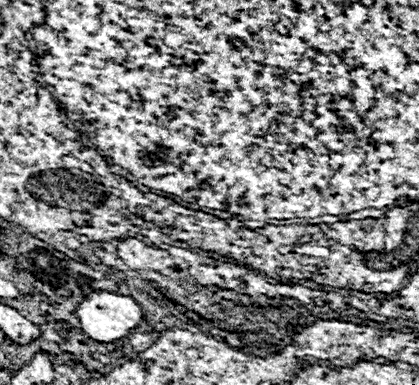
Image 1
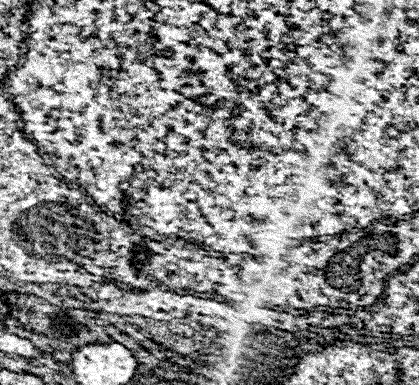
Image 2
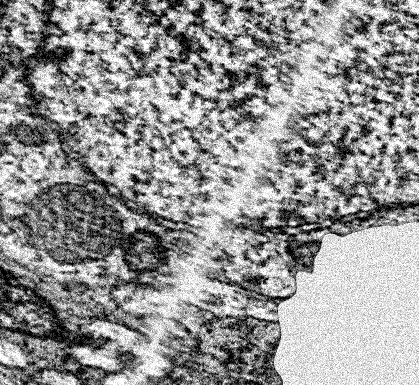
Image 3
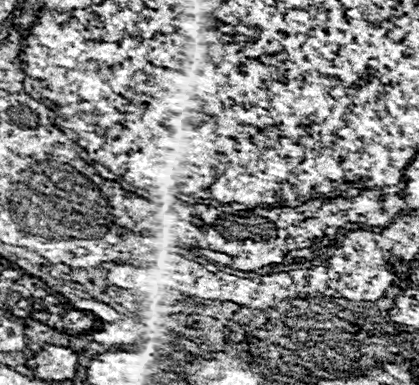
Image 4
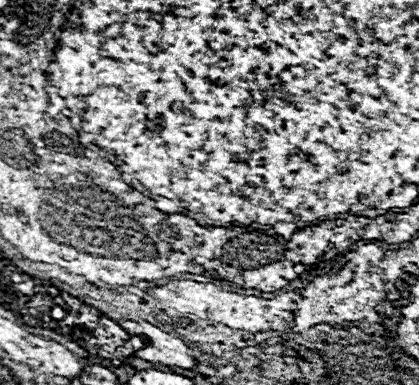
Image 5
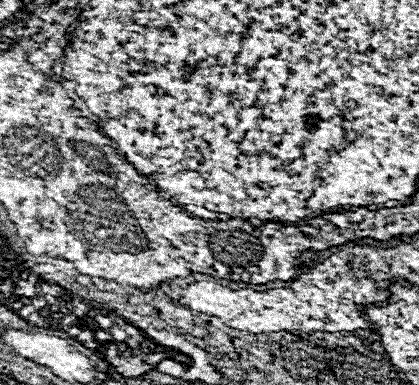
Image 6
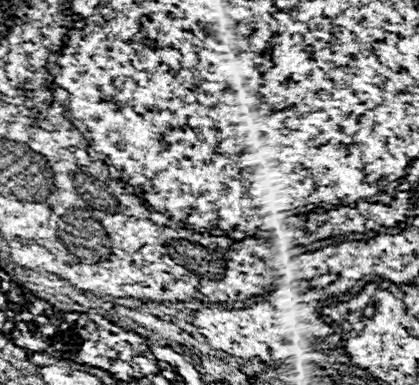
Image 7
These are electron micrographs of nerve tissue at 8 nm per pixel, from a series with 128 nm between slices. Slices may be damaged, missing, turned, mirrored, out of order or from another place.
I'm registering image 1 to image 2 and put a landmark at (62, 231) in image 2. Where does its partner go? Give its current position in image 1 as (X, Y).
(86, 188)

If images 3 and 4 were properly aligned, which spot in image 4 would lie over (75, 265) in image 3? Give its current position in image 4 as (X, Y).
(54, 242)

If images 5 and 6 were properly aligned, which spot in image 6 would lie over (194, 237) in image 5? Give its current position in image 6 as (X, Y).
(190, 232)

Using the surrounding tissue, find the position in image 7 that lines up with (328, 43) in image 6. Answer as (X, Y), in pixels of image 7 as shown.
(311, 58)

